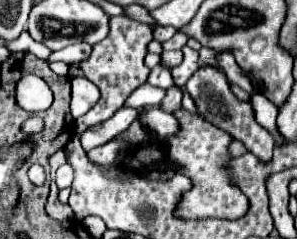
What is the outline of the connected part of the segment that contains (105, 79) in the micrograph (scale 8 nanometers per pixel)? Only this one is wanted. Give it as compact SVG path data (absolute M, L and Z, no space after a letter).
M111 17L111 23L113 23L113 31L101 43L97 43L97 47L93 47L91 57L83 63L71 65L71 71L69 71L69 77L71 75L85 75L101 91L101 105L95 105L83 117L75 119L77 133L81 133L81 131L85 131L85 127L97 125L97 123L105 121L109 115L113 115L113 111L117 111L117 107L121 107L123 101L139 85L143 85L149 75L149 69L143 63L143 59L147 55L147 43L153 39L149 25L129 19L129 17Z

